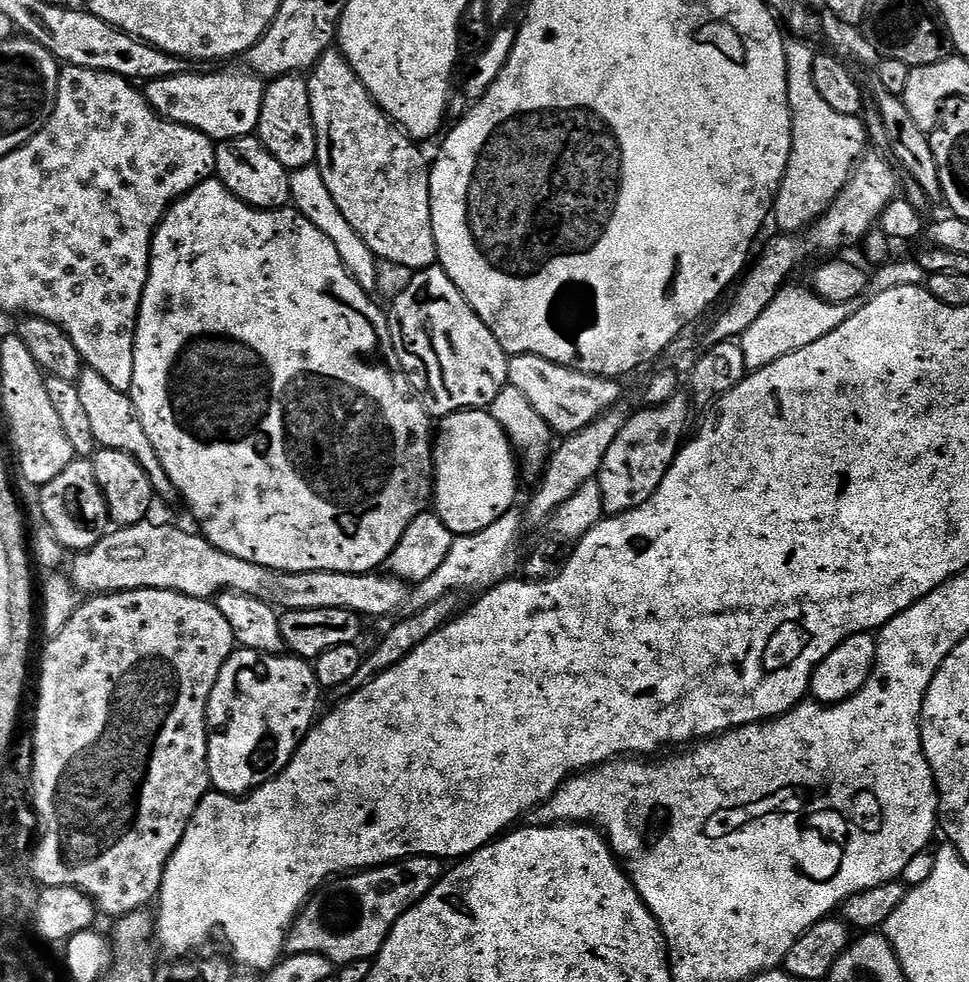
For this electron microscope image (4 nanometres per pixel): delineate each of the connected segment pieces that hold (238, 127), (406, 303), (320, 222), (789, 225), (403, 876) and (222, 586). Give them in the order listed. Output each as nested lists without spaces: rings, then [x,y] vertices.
[[[185,70],[178,76],[147,81],[142,91],[148,105],[162,119],[198,130],[213,142],[237,140],[256,132],[266,87],[265,81],[255,72],[243,71],[208,72],[205,76],[199,76],[196,72]]]
[[[433,266],[413,271],[410,286],[391,301],[387,317],[400,367],[409,376],[429,417],[488,410],[499,392],[509,385],[508,353],[502,350],[498,338],[490,334],[482,318],[474,314],[443,268]]]
[[[313,166],[291,169],[290,194],[292,195],[291,207],[301,212],[310,222],[314,222],[314,226],[318,226],[318,230],[322,230],[322,234],[326,234],[326,238],[334,242],[334,250],[338,250],[338,258],[342,258],[346,270],[356,279],[358,286],[362,286],[362,290],[366,290],[369,294],[375,293],[378,282],[378,258],[372,253],[370,246],[366,246],[358,230],[354,230],[350,222],[346,222],[346,214],[338,210],[338,202],[334,202],[334,197],[330,194],[317,168]]]
[[[792,38],[785,43],[784,49],[788,67],[788,101],[792,111],[792,149],[786,174],[782,178],[782,186],[776,195],[774,224],[776,220],[777,226],[780,227],[777,229],[781,233],[799,234],[831,206],[834,198],[838,198],[842,186],[846,186],[846,182],[852,177],[852,169],[864,155],[869,139],[864,121],[860,116],[838,114],[838,110],[833,110],[818,95],[818,90],[814,87],[814,58],[817,53],[808,45],[808,42],[800,38]]]
[[[410,856],[395,864],[353,872],[329,883],[322,894],[309,900],[304,905],[304,911],[296,917],[296,923],[292,925],[286,941],[287,951],[322,954],[336,966],[343,966],[355,960],[372,960],[380,953],[380,947],[392,933],[392,928],[401,914],[410,911],[440,881],[440,864],[441,861],[434,856]]]
[[[145,522],[142,524],[135,524],[129,528],[116,528],[109,531],[108,535],[103,536],[94,547],[88,548],[84,552],[75,553],[72,564],[72,572],[70,571],[70,579],[77,589],[80,588],[84,594],[107,594],[110,592],[129,592],[130,590],[138,590],[139,588],[153,588],[154,590],[170,590],[178,594],[186,594],[190,598],[198,598],[199,600],[212,600],[219,592],[237,592],[238,594],[250,594],[259,600],[265,600],[268,604],[275,606],[280,610],[291,610],[297,608],[298,610],[350,610],[357,612],[362,618],[369,618],[368,616],[376,616],[375,618],[388,618],[396,612],[399,608],[403,609],[407,605],[410,595],[410,588],[403,580],[396,579],[391,574],[365,574],[359,572],[358,574],[346,574],[345,572],[335,572],[334,570],[314,570],[313,572],[279,572],[278,570],[270,570],[266,566],[258,566],[254,562],[246,562],[246,558],[234,558],[234,554],[226,554],[222,550],[218,550],[212,543],[204,539],[203,535],[197,534],[195,531],[183,532],[180,528],[171,528],[168,524],[152,524],[153,522]]]

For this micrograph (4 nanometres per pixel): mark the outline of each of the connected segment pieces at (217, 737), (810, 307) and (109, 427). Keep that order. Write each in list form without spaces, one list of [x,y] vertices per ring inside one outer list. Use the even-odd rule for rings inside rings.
[[[237,647],[232,656],[222,666],[218,674],[218,682],[214,682],[214,690],[210,694],[208,703],[208,773],[212,788],[221,792],[223,796],[247,796],[253,788],[261,788],[267,780],[273,780],[284,767],[290,762],[290,758],[296,753],[296,748],[308,735],[313,724],[317,723],[318,711],[316,707],[320,704],[322,689],[316,681],[315,667],[309,661],[301,660],[300,657],[291,654],[281,654],[279,656],[266,656],[262,652],[255,652],[249,648]]]
[[[918,260],[890,262],[876,272],[873,271],[869,275],[863,293],[853,301],[847,302],[846,305],[826,302],[822,298],[818,298],[815,292],[807,287],[804,289],[785,286],[774,298],[774,302],[770,302],[770,306],[766,306],[766,310],[762,310],[762,318],[758,318],[758,322],[754,322],[754,326],[750,326],[750,330],[746,330],[738,338],[742,354],[746,354],[746,366],[750,370],[765,368],[767,364],[786,354],[794,354],[798,350],[810,346],[810,342],[818,342],[818,338],[826,338],[826,334],[830,334],[830,330],[838,330],[838,326],[842,326],[842,322],[846,322],[849,315],[853,316],[862,310],[862,307],[884,294],[886,290],[910,285],[923,287],[927,285],[928,278],[928,272],[922,269]]]
[[[85,367],[80,373],[80,379],[76,381],[78,395],[85,406],[90,426],[94,433],[97,445],[102,448],[113,448],[130,454],[146,470],[146,478],[150,478],[152,491],[157,497],[164,500],[176,500],[178,493],[176,487],[170,482],[166,470],[162,470],[162,462],[158,462],[158,454],[150,438],[146,438],[146,429],[142,426],[142,418],[138,418],[138,410],[134,406],[131,395],[122,390],[114,390],[102,374],[95,372],[93,368]]]

